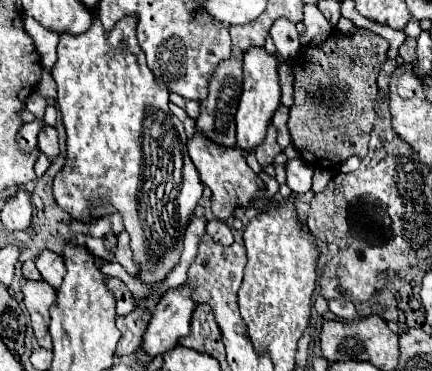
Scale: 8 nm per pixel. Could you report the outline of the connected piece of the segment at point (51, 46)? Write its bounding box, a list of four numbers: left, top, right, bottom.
[24,16,58,68]

